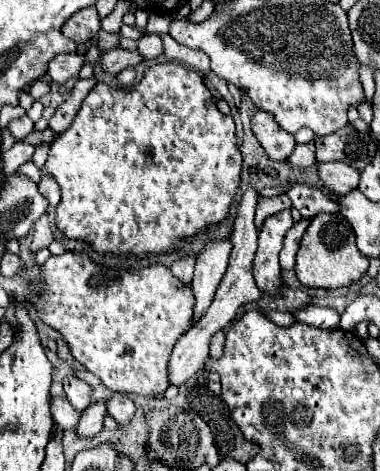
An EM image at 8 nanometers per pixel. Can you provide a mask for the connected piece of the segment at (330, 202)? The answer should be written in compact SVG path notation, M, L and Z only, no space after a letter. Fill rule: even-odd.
M296 184L288 190L288 196L292 200L292 206L296 206L302 214L302 218L312 218L318 212L338 212L338 202L334 196L326 194L322 188L308 188L302 184Z

